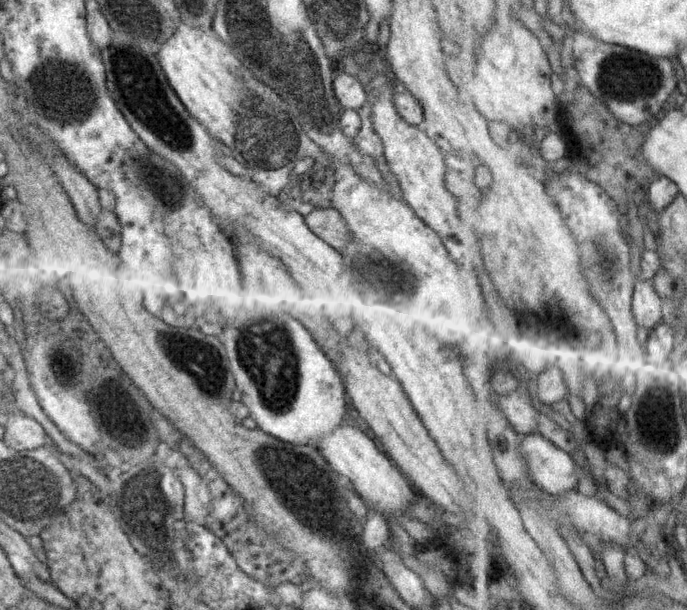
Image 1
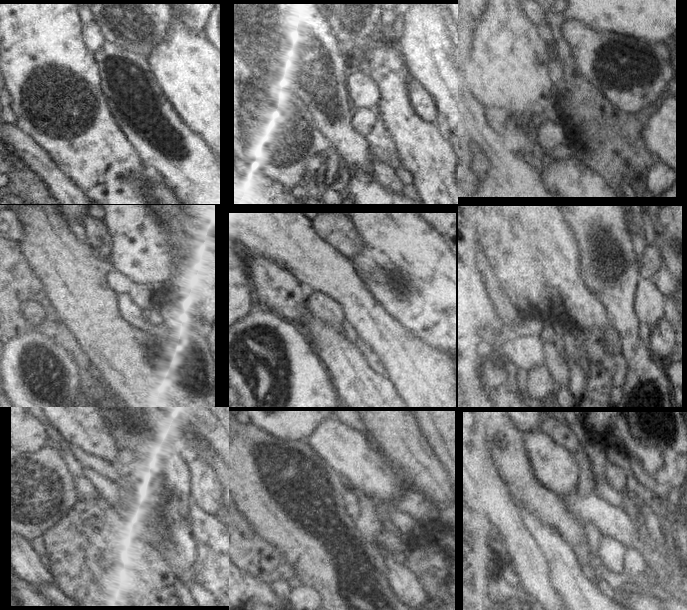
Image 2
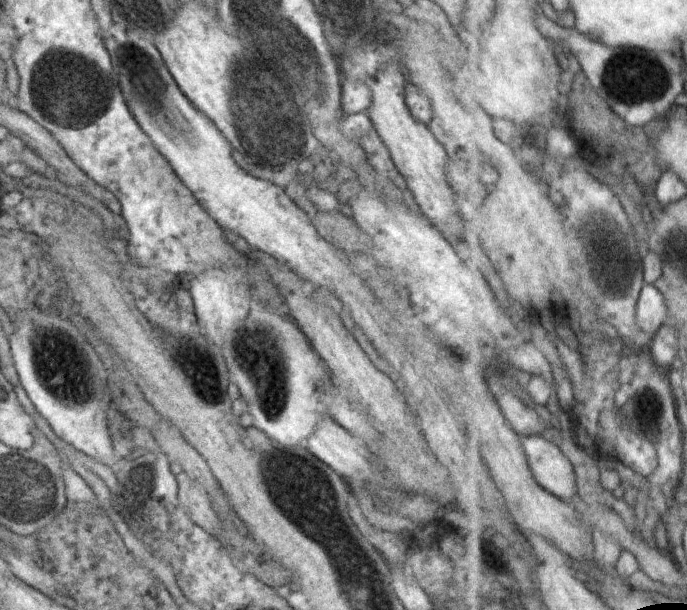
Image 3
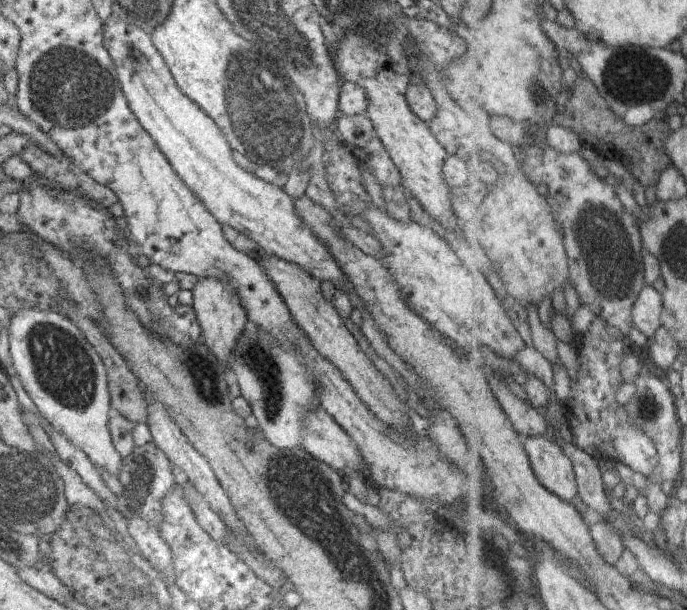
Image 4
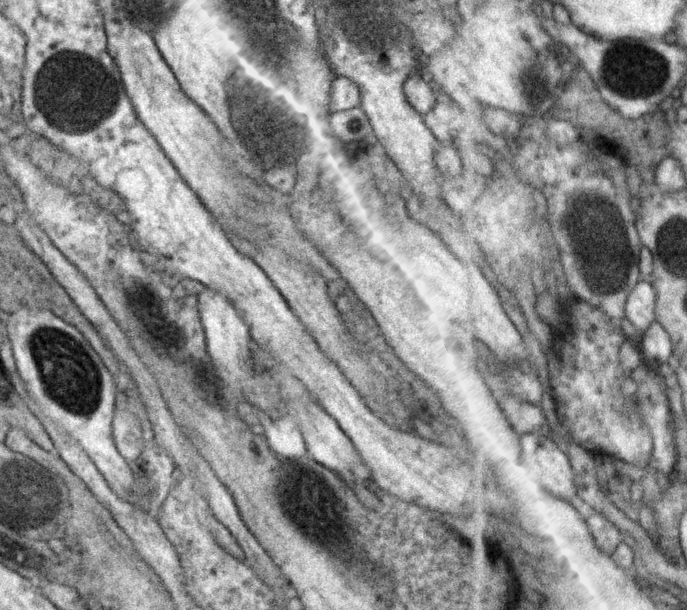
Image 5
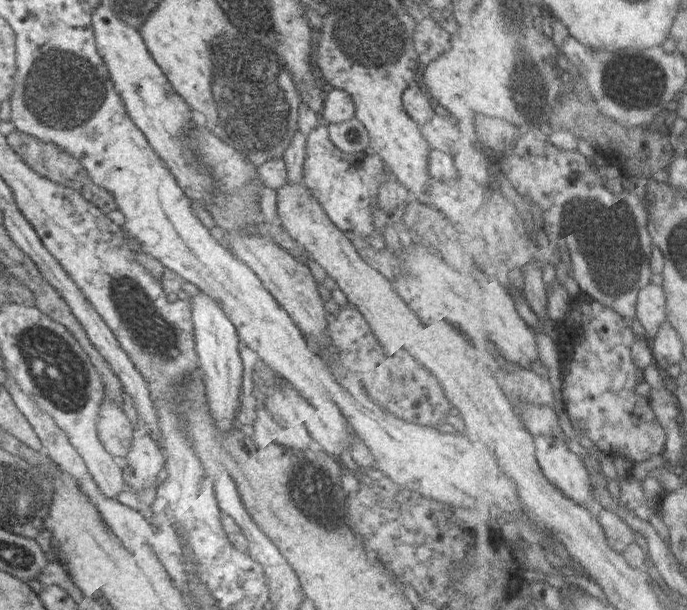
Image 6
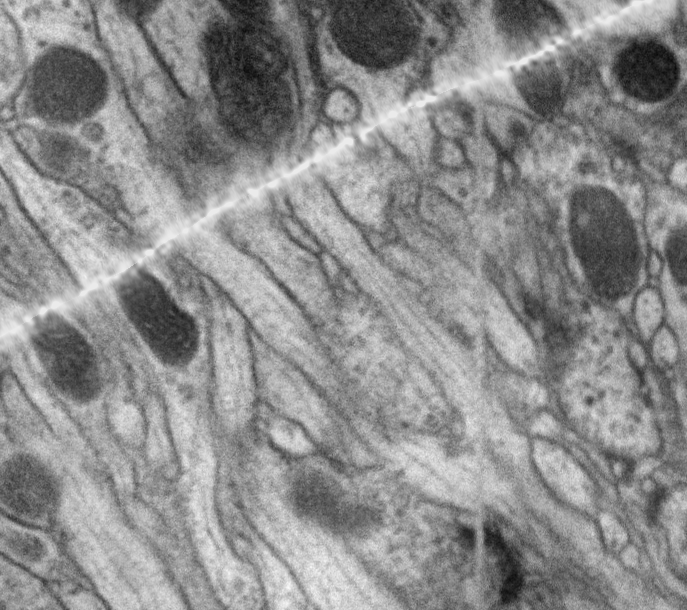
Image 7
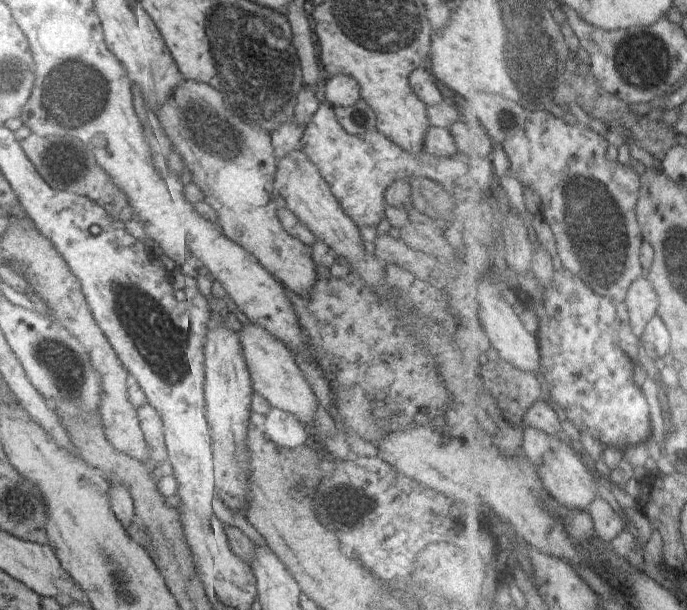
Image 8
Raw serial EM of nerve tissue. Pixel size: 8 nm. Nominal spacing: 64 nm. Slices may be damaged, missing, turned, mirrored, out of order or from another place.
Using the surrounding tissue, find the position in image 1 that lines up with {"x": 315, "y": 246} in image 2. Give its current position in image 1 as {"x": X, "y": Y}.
{"x": 308, "y": 243}

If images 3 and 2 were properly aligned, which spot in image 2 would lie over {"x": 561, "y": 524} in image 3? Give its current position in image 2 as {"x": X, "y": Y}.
{"x": 567, "y": 522}

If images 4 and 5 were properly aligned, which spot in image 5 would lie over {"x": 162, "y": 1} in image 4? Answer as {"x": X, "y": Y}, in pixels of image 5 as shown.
{"x": 167, "y": 6}

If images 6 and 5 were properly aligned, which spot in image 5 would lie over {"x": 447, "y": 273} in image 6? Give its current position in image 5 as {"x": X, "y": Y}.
{"x": 449, "y": 262}

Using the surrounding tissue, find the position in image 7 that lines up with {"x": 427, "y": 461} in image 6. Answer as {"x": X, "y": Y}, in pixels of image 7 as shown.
{"x": 425, "y": 463}

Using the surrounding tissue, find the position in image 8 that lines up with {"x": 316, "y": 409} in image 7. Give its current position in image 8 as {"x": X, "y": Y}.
{"x": 309, "y": 400}

